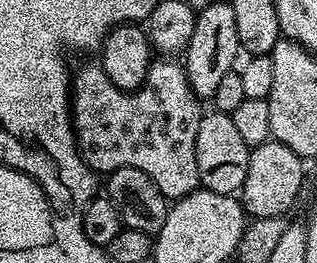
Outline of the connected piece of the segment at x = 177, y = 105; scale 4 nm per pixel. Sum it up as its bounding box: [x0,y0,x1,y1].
[70,60,202,199]

